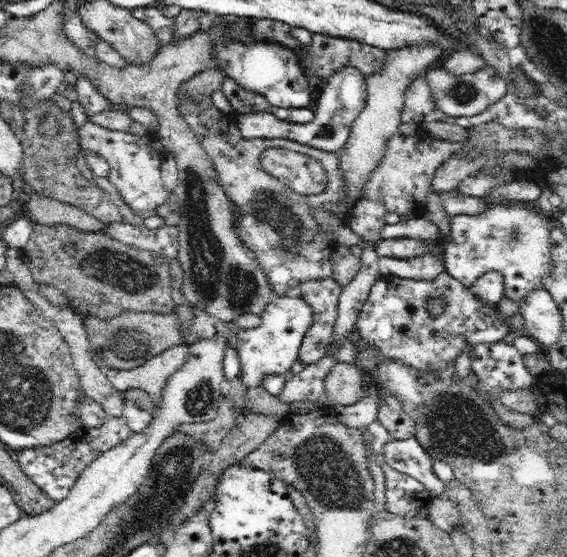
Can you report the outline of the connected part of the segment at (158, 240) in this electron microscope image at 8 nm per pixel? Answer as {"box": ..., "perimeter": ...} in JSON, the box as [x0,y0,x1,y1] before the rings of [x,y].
{"box":[102,222,179,259],"perimeter":[[[126,222],[109,223],[102,233],[128,246],[134,245],[142,250],[162,253],[169,259],[177,258],[179,246],[177,226],[162,226],[157,230],[132,226]]]}

